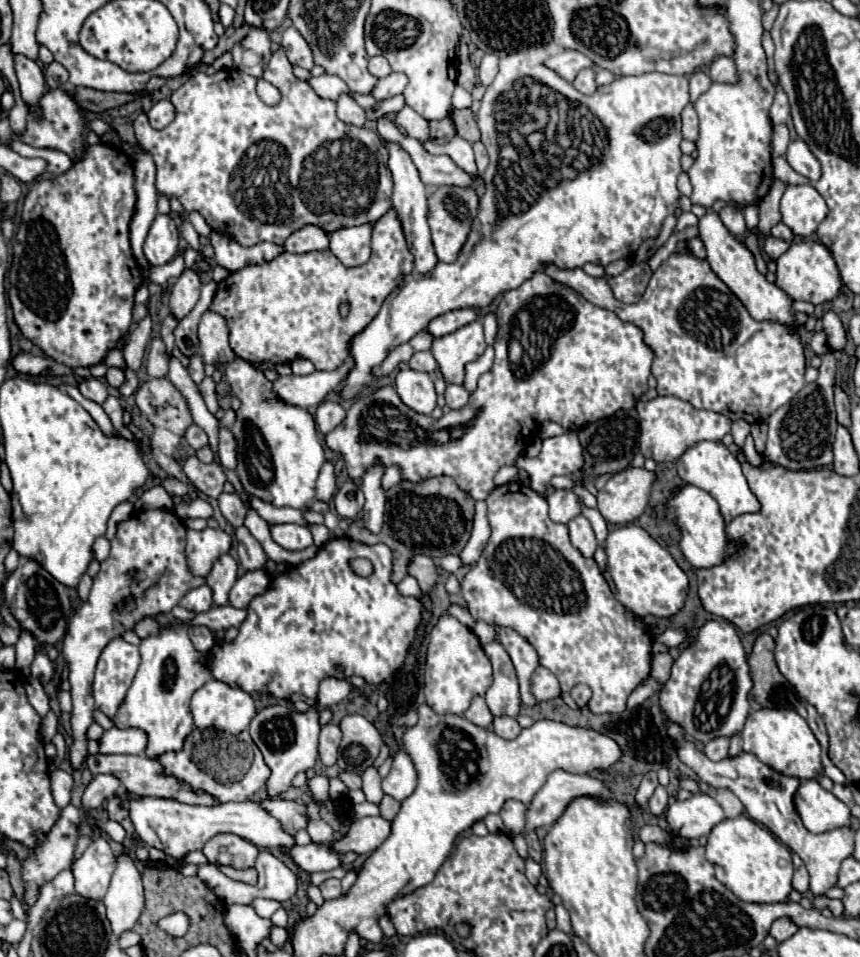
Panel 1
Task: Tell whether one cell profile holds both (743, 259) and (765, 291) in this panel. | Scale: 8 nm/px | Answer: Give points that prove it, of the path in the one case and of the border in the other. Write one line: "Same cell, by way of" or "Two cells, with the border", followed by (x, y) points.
Same cell, by way of (766, 289)

